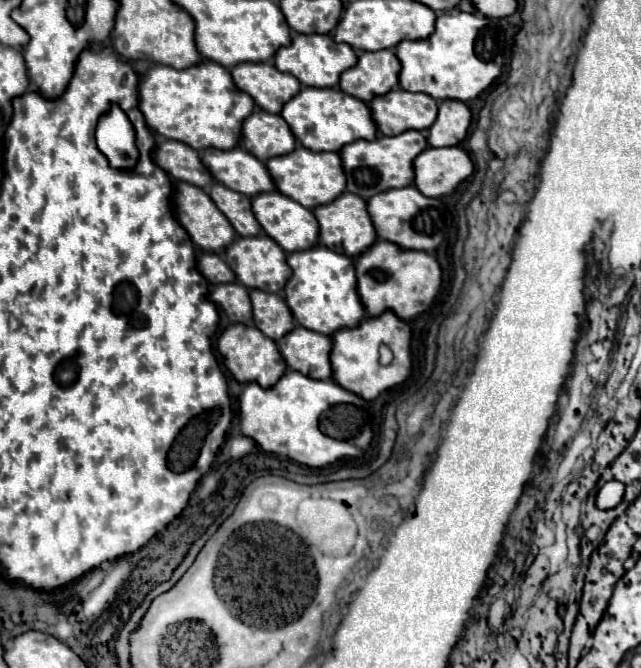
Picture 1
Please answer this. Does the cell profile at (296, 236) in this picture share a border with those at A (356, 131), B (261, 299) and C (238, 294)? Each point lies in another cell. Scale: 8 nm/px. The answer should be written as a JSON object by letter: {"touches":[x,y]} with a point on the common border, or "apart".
{"A":"apart","B":"apart","C":"apart"}

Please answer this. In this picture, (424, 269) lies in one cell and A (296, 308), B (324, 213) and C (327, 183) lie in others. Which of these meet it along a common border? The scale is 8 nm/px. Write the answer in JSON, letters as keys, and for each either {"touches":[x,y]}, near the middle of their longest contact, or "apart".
{"A":{"touches":[356,288]},"B":{"touches":[366,249]},"C":"apart"}

